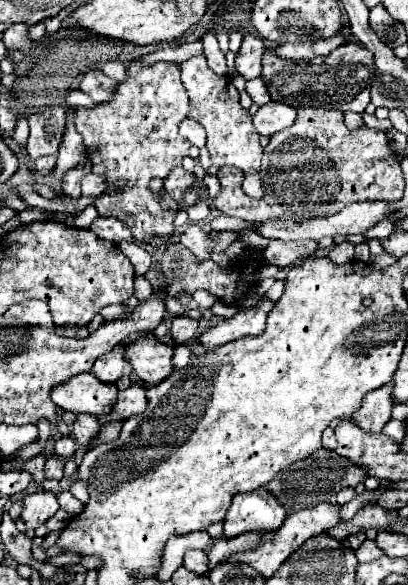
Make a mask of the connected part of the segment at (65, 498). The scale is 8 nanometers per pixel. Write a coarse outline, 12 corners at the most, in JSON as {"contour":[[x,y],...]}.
{"contour":[[70,491],[58,495],[58,503],[70,517],[82,513],[80,503]]}

